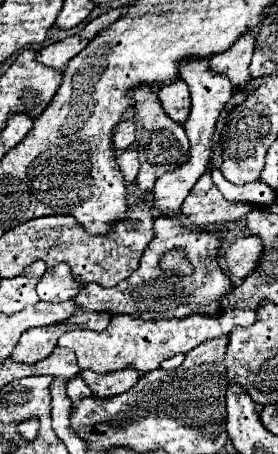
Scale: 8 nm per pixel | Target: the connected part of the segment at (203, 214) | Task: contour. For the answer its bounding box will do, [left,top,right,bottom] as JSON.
[182,172,250,228]

